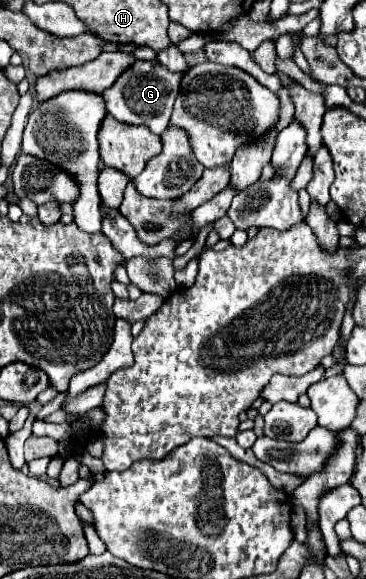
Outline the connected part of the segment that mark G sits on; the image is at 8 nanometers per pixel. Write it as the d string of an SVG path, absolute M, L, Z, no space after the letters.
M158 59L134 61L134 65L122 71L118 81L114 81L114 85L102 93L102 97L114 119L130 125L146 125L152 133L162 133L170 123L170 113L178 97L178 81L182 81L182 77L184 73L170 73Z

